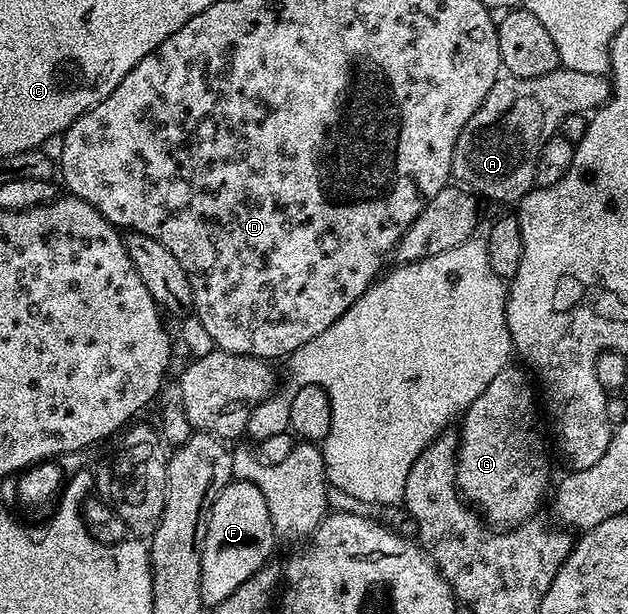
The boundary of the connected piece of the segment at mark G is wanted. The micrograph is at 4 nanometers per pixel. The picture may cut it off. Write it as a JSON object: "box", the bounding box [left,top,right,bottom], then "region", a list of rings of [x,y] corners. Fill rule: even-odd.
{"box":[457,365,549,528],"region":[[[516,365],[505,366],[467,407],[460,419],[457,443],[458,491],[466,503],[480,511],[486,523],[497,528],[528,523],[549,486],[549,454],[537,427],[539,398],[530,375]]]}

